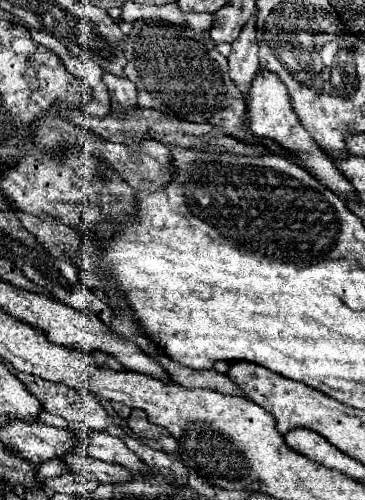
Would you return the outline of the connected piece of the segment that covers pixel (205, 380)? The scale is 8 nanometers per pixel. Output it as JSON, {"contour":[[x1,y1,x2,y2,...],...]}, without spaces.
{"contour":[[160,360,166,370,170,372,172,380,184,388,210,388,210,390,218,390,220,394,226,396,242,396,246,398,246,394,224,374,218,374,216,370,194,370,182,364,176,364,174,360]]}

